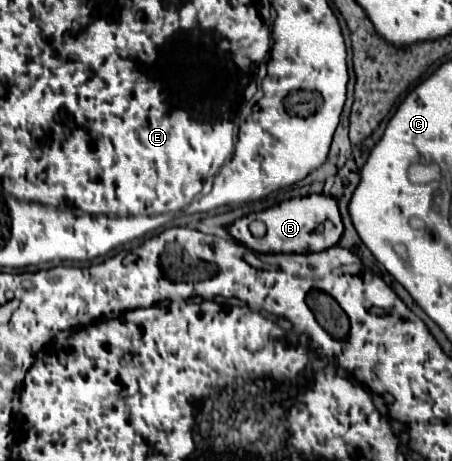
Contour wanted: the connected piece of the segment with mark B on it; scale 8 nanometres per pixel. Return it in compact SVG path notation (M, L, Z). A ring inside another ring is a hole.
M310 194L310 196L302 196L302 198L290 198L286 202L280 202L278 206L266 208L262 212L256 214L248 214L240 220L236 220L228 232L234 236L234 240L244 242L244 246L256 250L256 252L264 252L264 254L276 254L276 252L322 252L324 248L330 248L334 244L340 242L344 224L342 224L342 216L338 210L338 202L332 196L326 194ZM254 220L262 220L268 228L264 238L256 238L250 234L248 226Z

